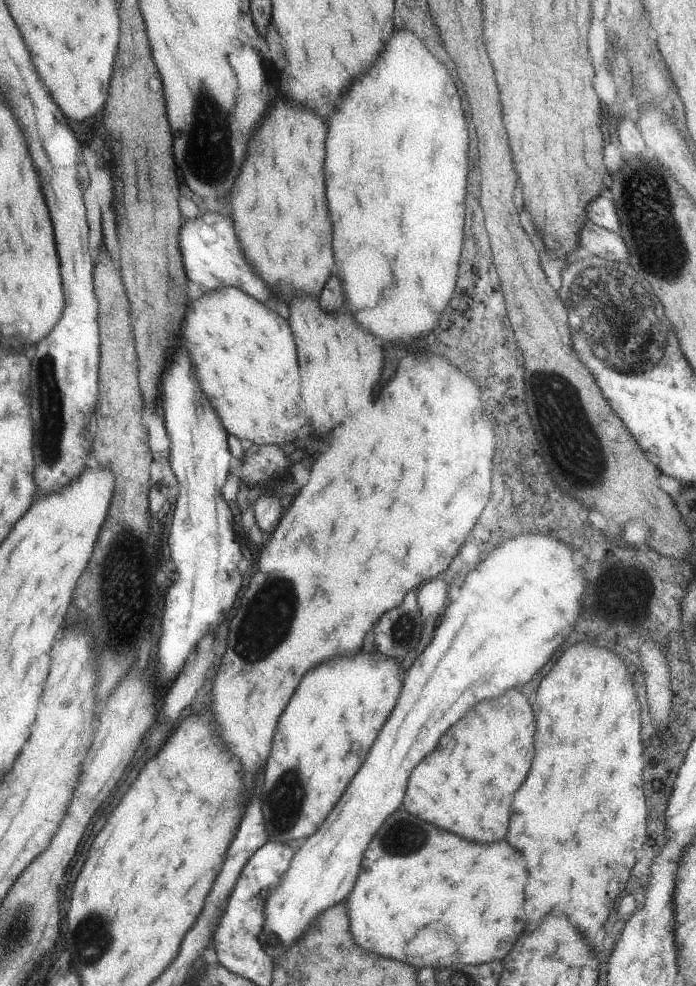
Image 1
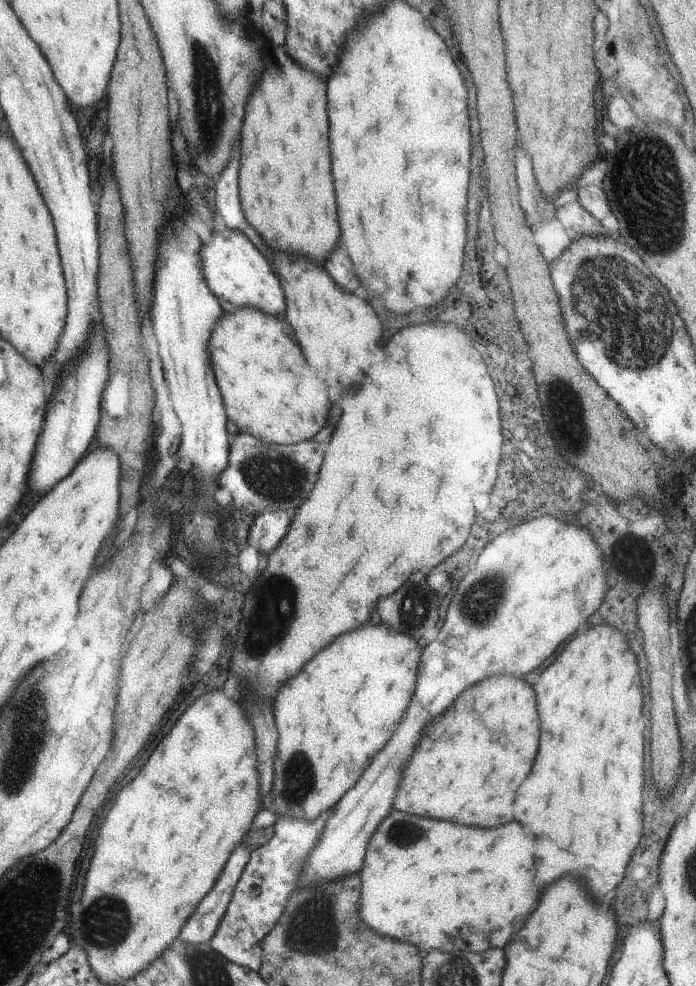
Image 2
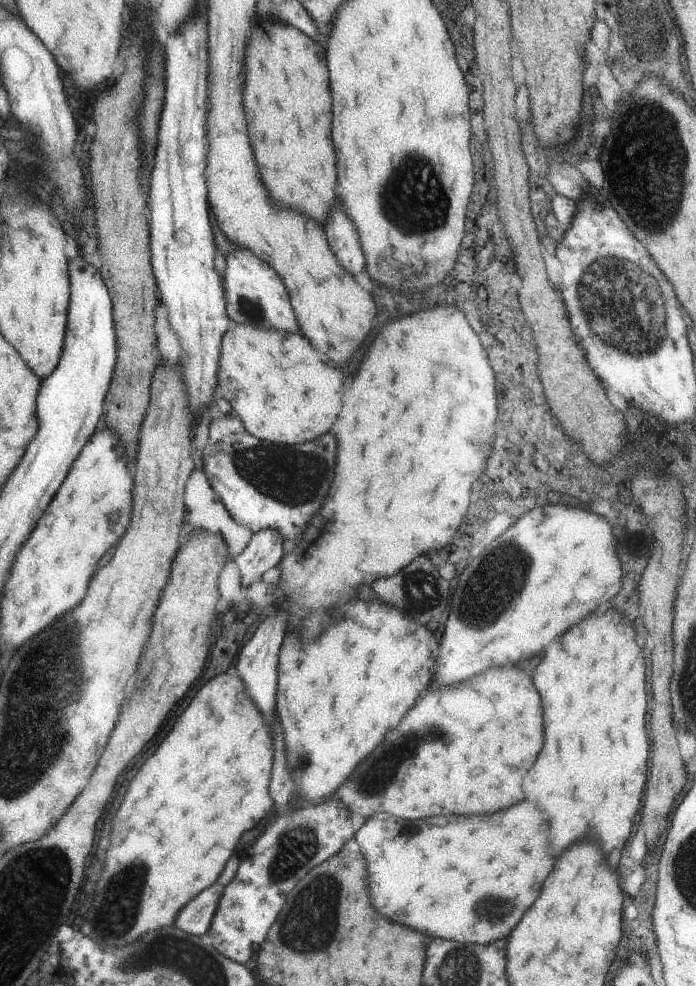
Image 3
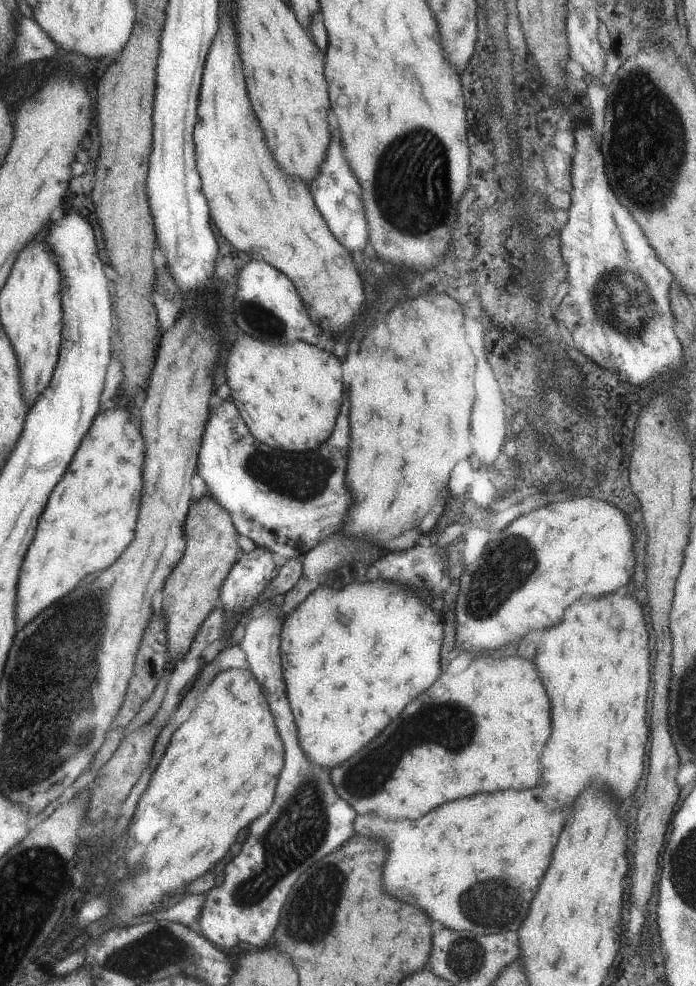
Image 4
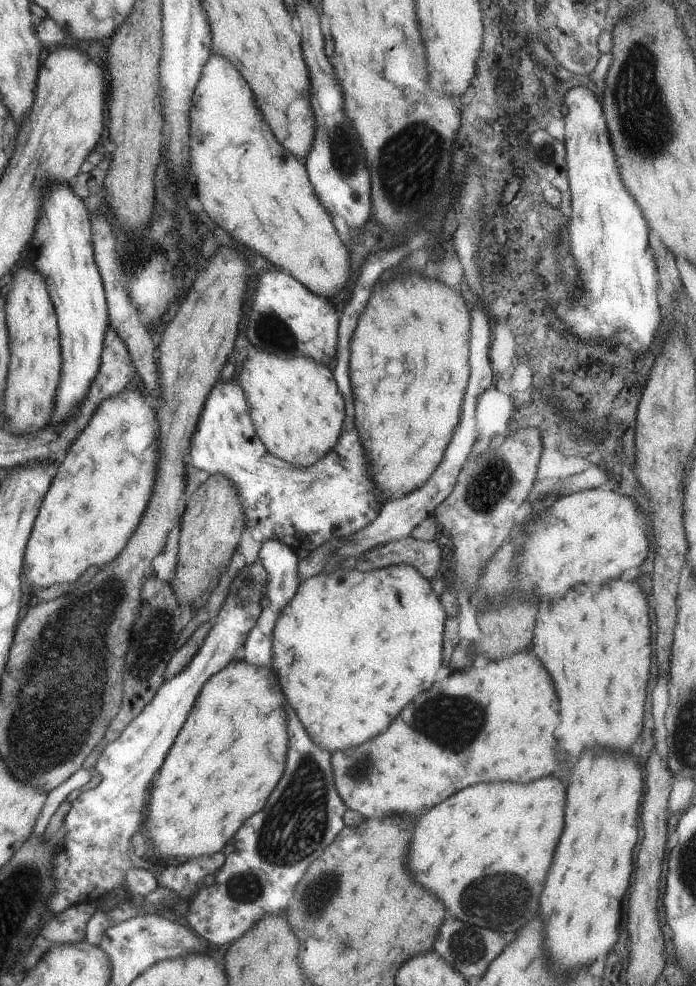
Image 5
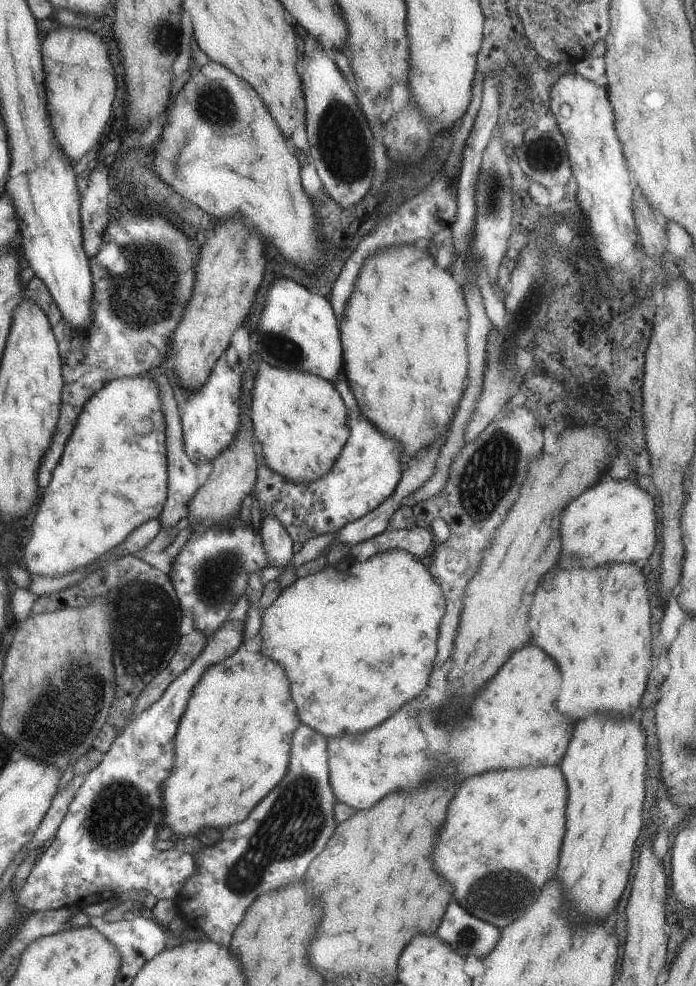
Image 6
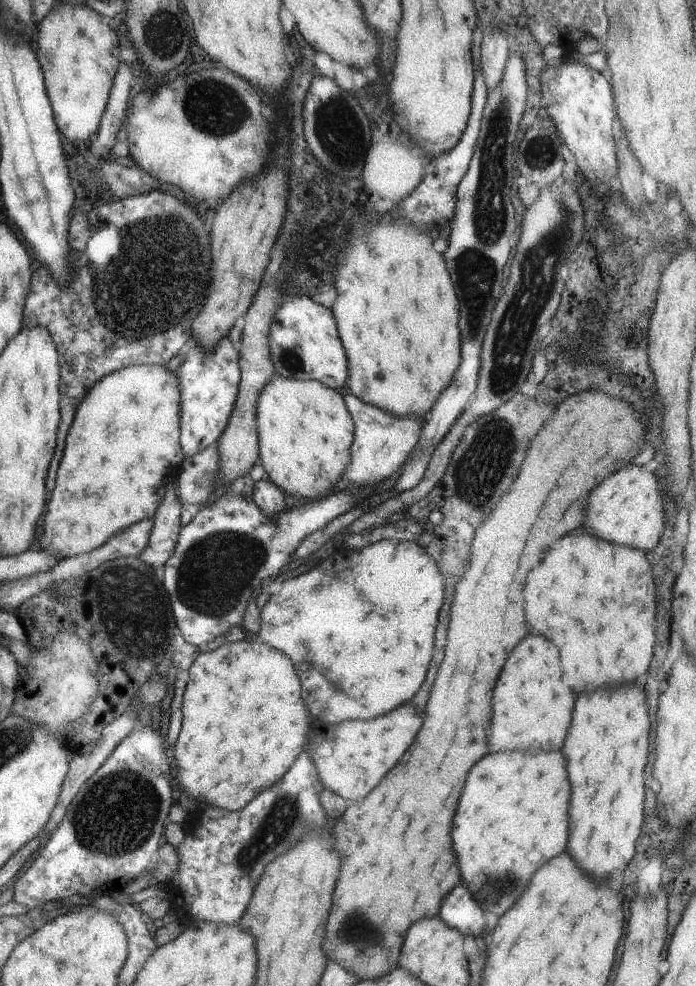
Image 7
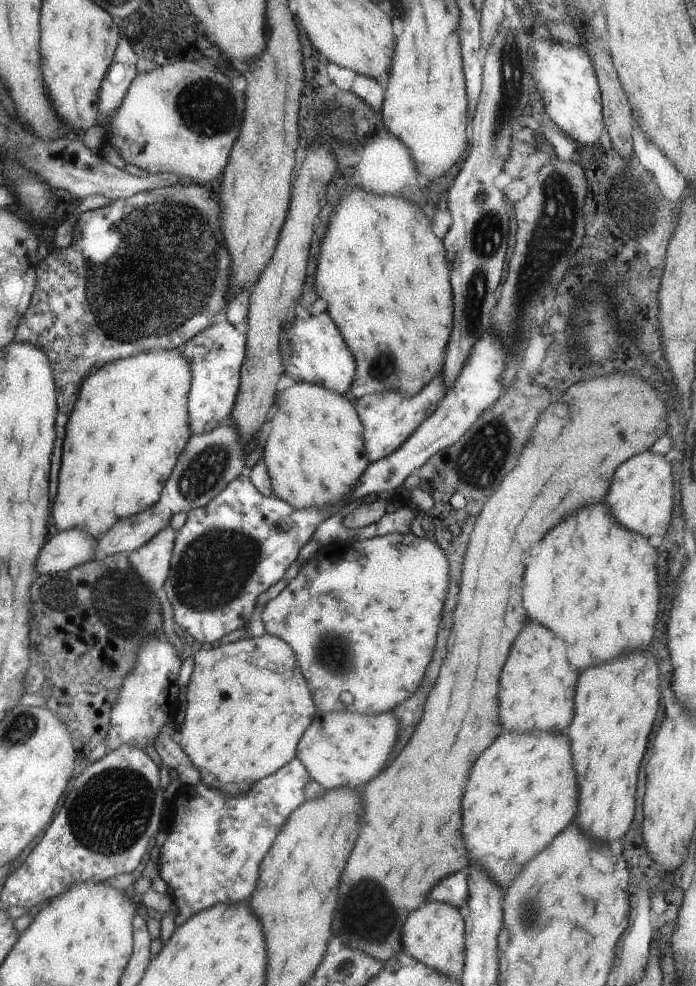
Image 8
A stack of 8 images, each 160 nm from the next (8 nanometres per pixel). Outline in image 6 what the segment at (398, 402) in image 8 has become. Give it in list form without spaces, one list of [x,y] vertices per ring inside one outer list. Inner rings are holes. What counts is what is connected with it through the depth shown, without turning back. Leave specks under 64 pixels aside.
[[[343,371],[338,376],[339,378],[333,383],[337,392],[341,395],[347,411],[346,419],[349,436],[332,467],[321,478],[310,483],[293,483],[286,477],[274,473],[263,462],[259,463],[256,468],[256,479],[254,480],[252,492],[255,492],[260,516],[263,518],[266,514],[270,514],[279,520],[285,527],[287,534],[290,534],[292,542],[301,542],[303,544],[308,538],[319,536],[321,533],[335,533],[344,524],[353,522],[361,515],[367,514],[393,492],[394,486],[401,478],[400,474],[404,468],[404,464],[400,460],[402,446],[398,444],[397,439],[386,437],[359,414],[357,404],[353,400],[353,394],[349,394],[347,380],[341,378]]]

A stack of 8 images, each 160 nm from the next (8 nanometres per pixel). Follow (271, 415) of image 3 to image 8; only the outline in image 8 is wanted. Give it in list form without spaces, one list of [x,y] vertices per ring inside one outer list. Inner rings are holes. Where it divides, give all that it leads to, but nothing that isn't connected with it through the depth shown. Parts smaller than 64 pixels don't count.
[[[295,383],[279,394],[280,404],[271,421],[271,430],[262,446],[273,496],[295,509],[329,509],[348,500],[349,493],[370,463],[366,457],[362,422],[349,395],[334,393],[309,383]]]

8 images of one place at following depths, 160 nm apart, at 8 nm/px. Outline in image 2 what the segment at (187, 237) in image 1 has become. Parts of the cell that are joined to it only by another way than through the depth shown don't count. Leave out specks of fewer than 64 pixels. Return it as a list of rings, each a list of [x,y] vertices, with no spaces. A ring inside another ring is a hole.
[[[218,226],[212,237],[199,249],[200,273],[209,290],[220,300],[226,310],[243,307],[260,310],[270,317],[284,320],[286,304],[280,281],[271,272],[265,258],[238,229]]]

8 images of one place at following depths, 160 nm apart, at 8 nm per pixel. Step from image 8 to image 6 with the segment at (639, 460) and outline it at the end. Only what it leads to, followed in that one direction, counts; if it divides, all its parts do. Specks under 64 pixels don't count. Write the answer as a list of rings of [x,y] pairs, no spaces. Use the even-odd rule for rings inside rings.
[[[601,480],[599,484],[591,486],[589,490],[585,490],[581,496],[577,496],[571,504],[567,504],[563,516],[561,516],[561,556],[567,558],[569,562],[563,562],[565,566],[577,562],[581,556],[587,558],[585,564],[601,564],[601,562],[621,562],[621,560],[645,560],[657,542],[657,532],[655,532],[655,510],[653,510],[651,495],[647,490],[643,490],[633,480],[627,482],[623,480]]]

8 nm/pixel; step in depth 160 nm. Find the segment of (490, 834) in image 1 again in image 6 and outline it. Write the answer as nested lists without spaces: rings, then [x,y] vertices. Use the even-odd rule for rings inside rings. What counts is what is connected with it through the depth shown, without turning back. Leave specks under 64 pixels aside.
[[[527,644],[509,656],[509,660],[473,700],[453,696],[447,688],[427,686],[377,726],[362,733],[326,737],[328,779],[336,800],[355,810],[367,810],[387,792],[413,788],[417,782],[429,780],[429,774],[441,762],[457,764],[457,780],[463,780],[469,774],[479,774],[481,770],[516,769],[555,764],[555,760],[559,762],[569,740],[569,730],[557,720],[559,712],[555,708],[555,698],[559,682],[561,674],[553,660],[543,650],[537,650],[537,646]]]

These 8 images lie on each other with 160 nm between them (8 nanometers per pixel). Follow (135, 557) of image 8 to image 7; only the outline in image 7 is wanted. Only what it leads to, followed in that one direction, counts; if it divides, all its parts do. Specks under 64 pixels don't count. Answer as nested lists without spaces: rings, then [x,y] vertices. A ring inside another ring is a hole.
[[[173,478],[165,487],[161,502],[152,516],[153,524],[147,546],[137,556],[139,561],[159,573],[164,562],[173,554],[180,529],[179,512],[183,505],[174,493],[175,481],[176,478]]]

